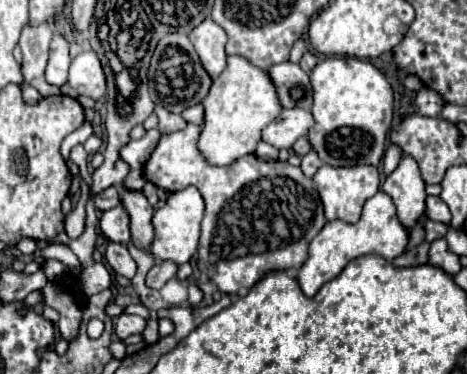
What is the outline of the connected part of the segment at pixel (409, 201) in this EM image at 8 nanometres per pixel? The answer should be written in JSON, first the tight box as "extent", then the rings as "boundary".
{"extent":[382,158,426,250],"boundary":[[[402,158],[398,168],[384,180],[382,190],[392,198],[398,210],[398,220],[408,230],[406,250],[416,248],[424,242],[426,214],[426,184],[414,158]]]}

